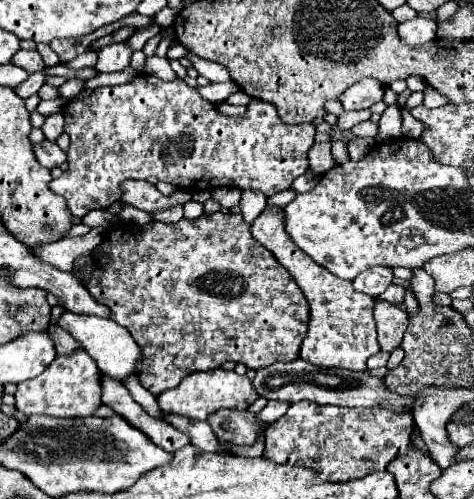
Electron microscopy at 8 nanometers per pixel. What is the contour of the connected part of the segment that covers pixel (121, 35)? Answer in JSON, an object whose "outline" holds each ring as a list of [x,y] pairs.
{"outline":[[[122,27],[122,29],[118,29],[116,33],[106,35],[106,37],[98,39],[96,43],[92,43],[92,49],[100,49],[100,47],[104,47],[104,45],[108,45],[108,43],[116,43],[116,41],[126,41],[126,39],[130,39],[130,35],[132,35],[134,31],[136,31],[136,29],[132,29],[132,27]]]}

